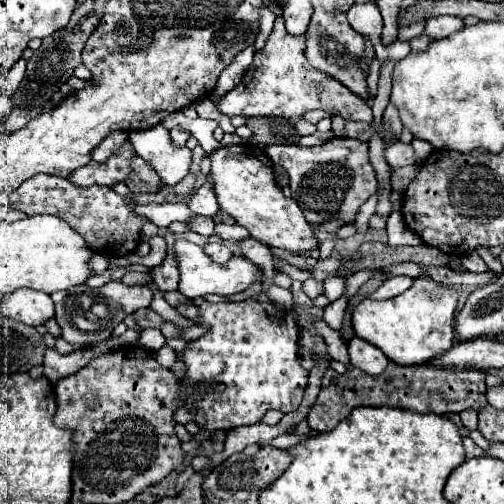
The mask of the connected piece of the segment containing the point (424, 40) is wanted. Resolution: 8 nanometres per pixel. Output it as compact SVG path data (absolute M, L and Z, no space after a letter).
M426 33L424 35L418 35L414 39L410 39L410 53L420 53L420 51L426 51L426 47L432 43L434 39L428 37Z

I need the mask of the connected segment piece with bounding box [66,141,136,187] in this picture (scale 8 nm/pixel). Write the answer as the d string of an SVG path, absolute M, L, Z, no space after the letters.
M126 141L124 145L120 145L106 163L96 163L90 161L84 167L80 167L78 171L72 171L66 179L78 187L92 187L92 185L114 185L114 183L122 183L128 179L130 171L132 171L132 157L136 155L134 147L130 141Z

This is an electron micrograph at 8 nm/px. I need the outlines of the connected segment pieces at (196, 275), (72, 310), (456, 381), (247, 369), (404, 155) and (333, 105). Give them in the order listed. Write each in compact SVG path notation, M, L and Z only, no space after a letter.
M176 241L176 255L178 255L178 263L180 263L180 285L178 291L188 297L188 299L196 299L196 297L204 297L208 293L216 293L216 295L234 295L234 293L242 293L246 289L250 289L254 285L254 281L264 281L264 273L258 265L254 265L250 259L246 257L232 257L230 261L226 261L224 265L214 263L204 251L202 247L198 247L196 243L190 241Z
M110 281L100 289L92 289L88 285L70 287L70 291L56 291L52 301L56 305L56 321L62 329L62 339L70 343L86 343L92 345L96 341L104 341L112 337L112 331L118 323L124 321L126 315L132 315L138 309L150 305L154 293L148 285L124 285L120 281Z
M390 363L384 373L378 377L366 375L364 371L352 367L346 375L338 375L334 369L326 369L322 379L322 393L318 403L308 413L308 423L312 431L332 431L346 415L350 415L356 407L406 407L418 413L428 411L436 415L446 413L462 413L462 411L480 411L486 407L486 371L484 369L442 369L432 365L416 365L416 367L400 367Z
M262 291L242 303L202 301L198 305L198 313L200 315L194 323L206 327L208 333L186 343L184 351L178 353L186 365L184 385L226 385L222 393L210 391L208 395L200 395L196 391L196 395L188 395L184 399L186 409L194 411L194 421L202 429L230 431L232 427L260 423L264 413L270 409L290 413L300 407L308 385L308 371L300 365L300 325L294 321L292 309L272 303Z
M392 143L386 147L386 161L392 169L404 167L404 165L416 165L416 155L410 143Z
M278 17L276 23L274 23L273 31L265 43L263 51L265 55L255 55L252 64L254 67L249 67L248 71L246 71L244 83L240 83L234 91L230 91L230 93L220 99L220 103L218 103L220 111L224 115L230 115L230 117L234 117L234 115L246 115L246 117L284 117L284 119L292 121L304 135L308 135L314 129L310 129L310 125L306 125L298 117L302 117L310 109L322 109L322 111L326 111L330 115L340 115L346 121L366 121L366 123L372 123L372 109L370 109L370 105L362 97L354 95L348 87L344 87L338 79L334 79L330 75L314 69L306 61L304 51L306 51L306 39L302 35L300 37L290 35L284 29L284 19Z

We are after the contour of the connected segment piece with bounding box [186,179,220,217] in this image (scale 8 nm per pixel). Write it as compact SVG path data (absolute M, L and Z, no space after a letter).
M206 179L206 183L198 191L192 193L192 197L186 205L190 207L192 213L212 217L220 209L218 201L216 201L216 193L214 193L214 183L210 179Z

